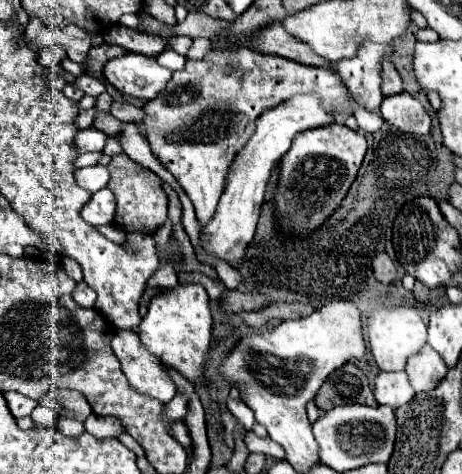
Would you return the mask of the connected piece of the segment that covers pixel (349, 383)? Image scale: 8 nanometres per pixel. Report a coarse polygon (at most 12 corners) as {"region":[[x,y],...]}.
{"region":[[352,363],[328,375],[314,401],[322,411],[378,405],[368,377]]}

